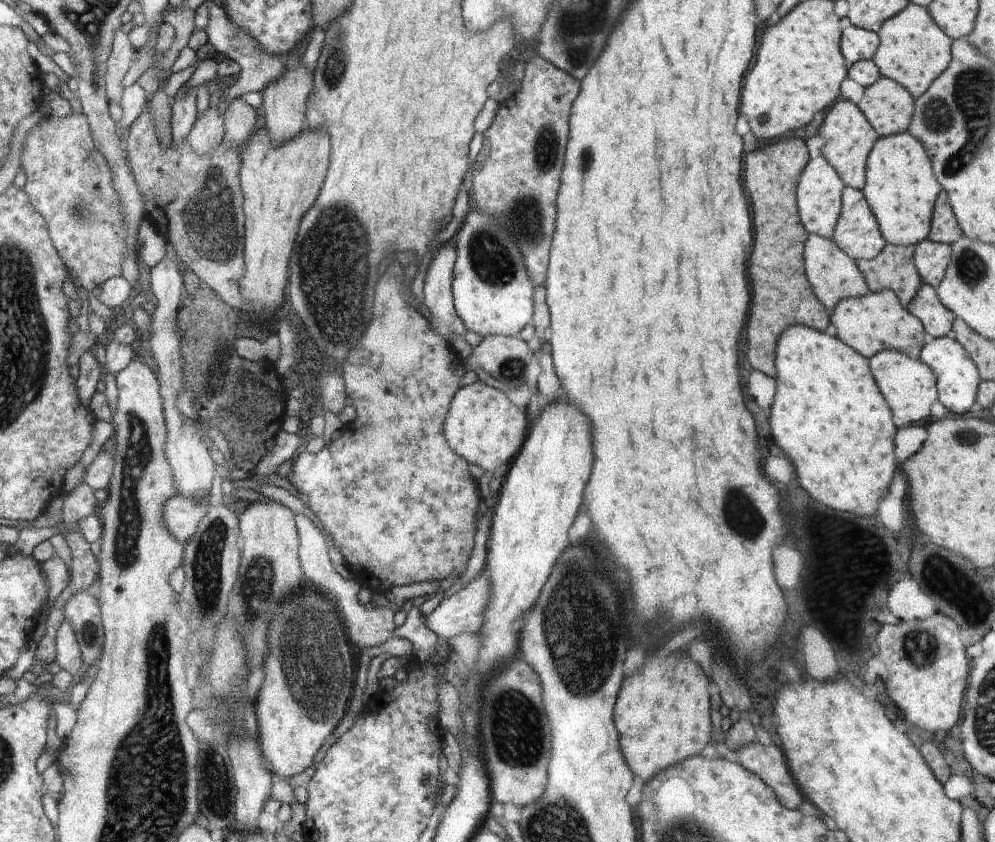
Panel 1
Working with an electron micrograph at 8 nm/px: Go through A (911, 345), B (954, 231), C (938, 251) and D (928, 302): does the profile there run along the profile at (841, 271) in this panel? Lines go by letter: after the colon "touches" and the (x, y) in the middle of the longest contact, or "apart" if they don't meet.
A: touches (847, 297)
B: apart
C: apart
D: apart

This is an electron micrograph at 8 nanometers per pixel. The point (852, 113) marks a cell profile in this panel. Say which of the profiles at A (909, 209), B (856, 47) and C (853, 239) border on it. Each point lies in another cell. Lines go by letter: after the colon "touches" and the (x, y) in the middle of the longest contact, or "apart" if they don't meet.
A: touches (867, 163)
B: apart
C: touches (853, 188)

